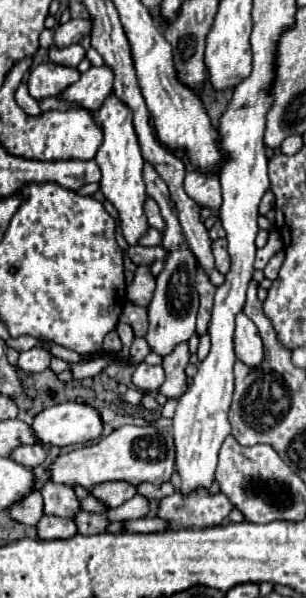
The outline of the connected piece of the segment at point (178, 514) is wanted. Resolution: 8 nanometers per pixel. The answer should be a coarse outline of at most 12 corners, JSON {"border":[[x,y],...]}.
{"border":[[223,492],[161,500],[159,516],[171,528],[207,528],[233,508]]}

